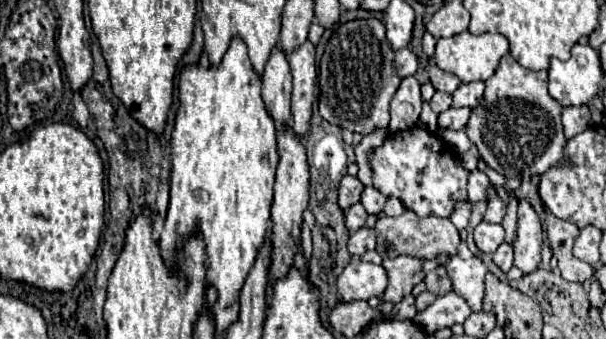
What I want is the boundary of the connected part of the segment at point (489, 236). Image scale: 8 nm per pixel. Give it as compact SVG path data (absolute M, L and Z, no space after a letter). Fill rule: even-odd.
M482 221L482 223L474 229L474 241L476 241L476 247L478 247L480 251L484 251L484 253L494 253L496 247L500 247L500 243L504 241L504 229L502 229L502 225Z

